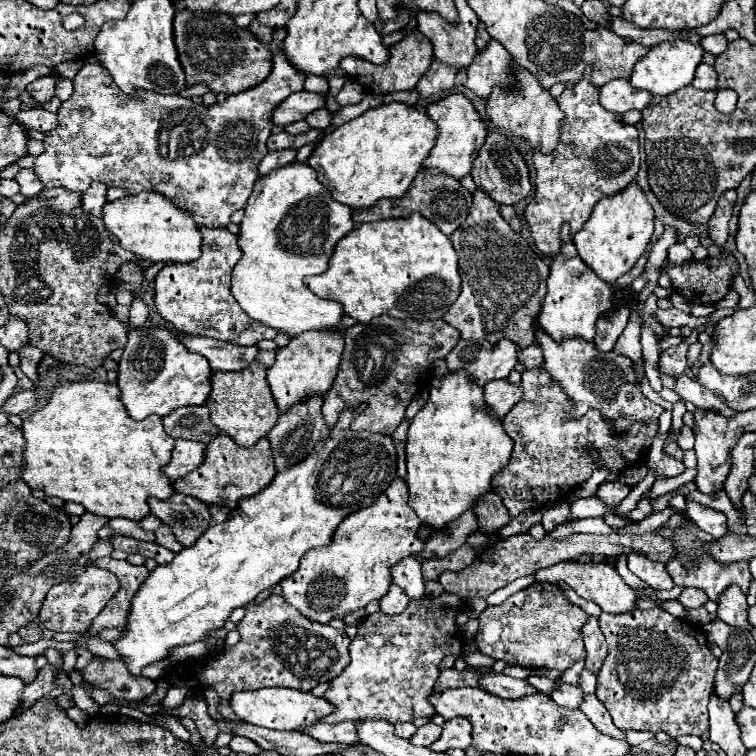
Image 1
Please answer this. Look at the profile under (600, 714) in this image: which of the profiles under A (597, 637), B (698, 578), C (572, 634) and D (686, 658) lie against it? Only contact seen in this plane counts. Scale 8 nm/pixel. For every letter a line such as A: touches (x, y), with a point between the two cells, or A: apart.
A: apart
B: apart
C: apart
D: touches (609, 713)

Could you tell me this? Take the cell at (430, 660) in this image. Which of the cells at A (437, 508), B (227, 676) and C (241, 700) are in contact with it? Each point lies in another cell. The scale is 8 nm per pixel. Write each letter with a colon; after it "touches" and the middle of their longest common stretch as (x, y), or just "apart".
A: apart
B: touches (348, 661)
C: touches (332, 704)

